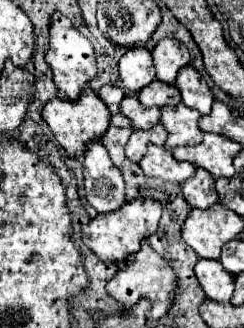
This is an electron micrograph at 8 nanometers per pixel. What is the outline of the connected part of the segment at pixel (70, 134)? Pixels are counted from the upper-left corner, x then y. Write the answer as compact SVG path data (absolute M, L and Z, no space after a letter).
M85 87L81 91L81 95L79 95L77 101L59 99L59 97L49 99L43 105L43 109L41 109L41 117L49 125L49 129L53 131L57 143L67 151L67 155L69 157L77 157L77 155L83 155L85 153L85 145L89 141L103 137L103 133L109 127L109 117L111 115L109 115L107 105L89 87Z

